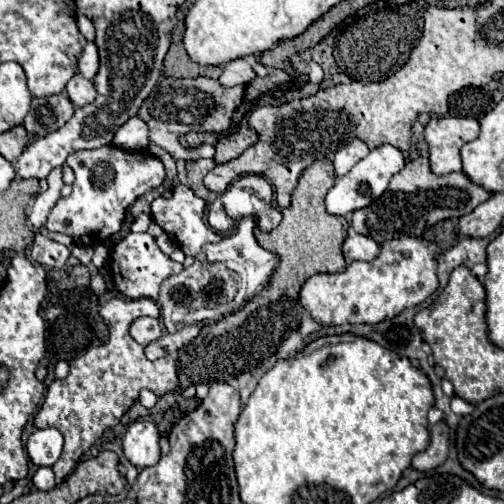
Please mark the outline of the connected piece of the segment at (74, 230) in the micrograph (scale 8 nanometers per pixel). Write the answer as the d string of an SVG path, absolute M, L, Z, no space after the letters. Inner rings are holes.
M102 146L96 150L74 152L72 156L68 156L66 164L74 170L74 176L76 176L74 192L68 198L58 200L58 204L52 208L52 212L48 216L46 228L50 232L64 232L76 244L88 244L88 246L98 244L98 242L106 240L110 234L118 232L122 222L124 222L128 206L132 206L134 200L138 196L142 196L144 192L148 192L150 188L160 186L164 182L164 176L166 176L162 162L156 156L152 156L150 152L128 152L128 150L122 150L116 146Z

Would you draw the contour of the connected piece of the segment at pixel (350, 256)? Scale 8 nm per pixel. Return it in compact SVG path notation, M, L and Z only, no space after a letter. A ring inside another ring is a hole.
M350 232L342 244L342 254L346 258L346 262L354 262L354 260L372 260L376 258L380 252L380 246L368 238L368 236L360 236L356 232Z

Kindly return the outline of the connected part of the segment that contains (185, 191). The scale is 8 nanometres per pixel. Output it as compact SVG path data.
M178 184L172 188L172 192L168 196L158 196L152 200L150 204L150 212L152 212L152 220L168 234L174 238L174 242L178 244L178 248L186 254L196 258L202 250L204 244L218 244L222 240L220 234L216 234L204 220L206 214L206 200L196 196L192 188Z

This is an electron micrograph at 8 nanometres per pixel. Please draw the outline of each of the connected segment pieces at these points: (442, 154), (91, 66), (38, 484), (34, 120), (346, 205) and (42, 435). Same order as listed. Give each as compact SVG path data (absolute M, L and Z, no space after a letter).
M432 116L424 124L424 140L428 144L430 170L434 174L460 172L460 148L474 140L480 124L474 118L438 118Z
M88 42L84 46L80 58L78 58L78 72L84 78L92 80L98 74L98 66L100 66L100 62L98 62L98 48L96 48L94 42Z
M38 468L36 474L32 476L32 484L34 484L34 488L38 488L38 490L52 490L52 488L56 486L52 468Z
M64 92L46 98L32 98L30 112L26 114L22 126L30 138L42 138L62 128L72 118L72 114L74 106Z
M382 144L374 150L370 150L370 154L366 158L362 158L346 176L338 178L336 184L328 190L326 194L326 200L324 200L324 206L326 206L326 212L328 214L336 214L336 216L348 216L352 214L354 210L360 210L360 208L366 208L374 198L382 196L384 190L388 188L388 182L390 178L400 172L400 168L404 168L404 156L398 148L390 146L390 144Z
M44 428L44 430L34 430L26 442L26 452L32 464L36 466L52 466L62 452L62 442L64 438L56 428Z

